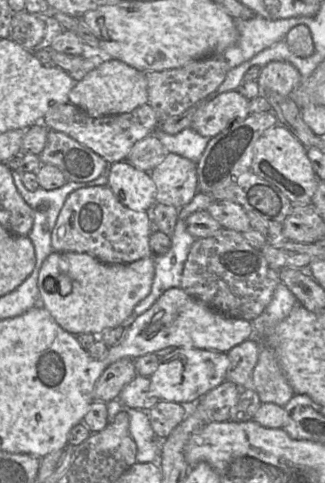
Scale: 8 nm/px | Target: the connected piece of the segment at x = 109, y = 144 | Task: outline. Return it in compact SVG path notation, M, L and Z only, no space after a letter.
M67 103L51 108L44 116L42 123L49 129L62 132L87 146L109 164L127 159L135 143L158 128L159 117L148 104L137 107L133 111L118 115L94 118L77 106Z

